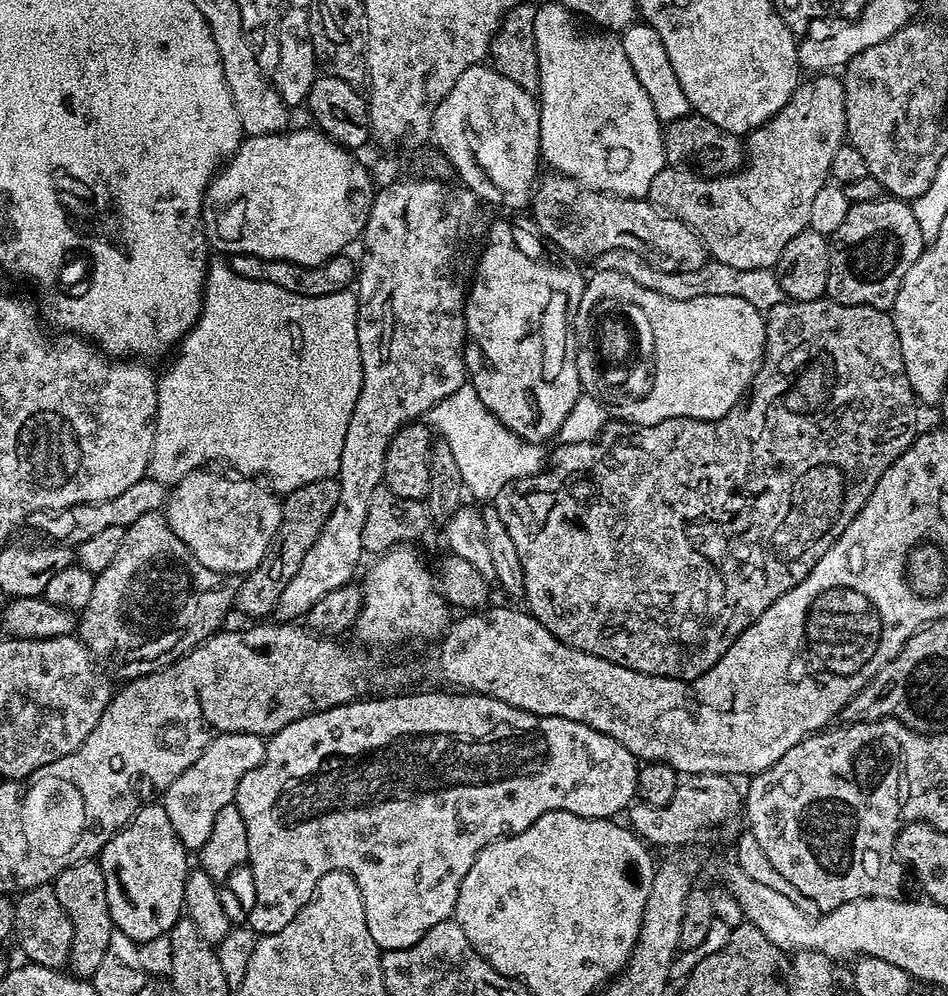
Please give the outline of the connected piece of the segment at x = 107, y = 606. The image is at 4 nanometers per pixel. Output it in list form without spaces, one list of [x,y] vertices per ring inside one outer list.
[[[160,510],[143,514],[142,518],[135,519],[132,525],[125,528],[122,547],[119,548],[118,555],[114,557],[114,562],[110,562],[110,566],[106,566],[106,570],[95,573],[95,577],[96,581],[94,582],[94,590],[90,594],[90,602],[86,602],[86,606],[78,616],[78,639],[88,647],[88,651],[97,661],[109,660],[110,663],[116,664],[116,672],[118,675],[124,676],[123,678],[135,678],[149,672],[156,672],[165,664],[179,660],[184,653],[191,651],[199,644],[203,644],[205,640],[209,640],[211,636],[221,631],[225,627],[224,619],[227,618],[228,611],[233,611],[236,603],[237,577],[224,575],[202,566],[201,562],[198,562],[198,558],[183,544],[183,540],[178,538],[178,535],[171,529],[165,513]]]

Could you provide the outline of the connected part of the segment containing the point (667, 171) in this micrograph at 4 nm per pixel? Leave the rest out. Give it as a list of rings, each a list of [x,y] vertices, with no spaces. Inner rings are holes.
[[[816,74],[808,79],[798,85],[790,98],[790,102],[786,102],[786,106],[782,106],[782,110],[778,110],[778,114],[774,114],[774,118],[770,118],[762,127],[755,128],[754,131],[748,133],[746,137],[746,163],[740,171],[732,173],[731,176],[710,176],[701,174],[696,170],[689,170],[684,166],[665,166],[662,170],[658,170],[658,174],[654,174],[654,182],[650,182],[647,199],[655,204],[661,212],[673,216],[676,220],[681,220],[686,226],[690,226],[696,231],[700,236],[700,241],[704,243],[709,257],[715,263],[734,266],[738,270],[775,269],[778,258],[782,258],[782,250],[786,250],[786,246],[790,243],[790,238],[794,238],[794,234],[798,234],[808,227],[810,206],[818,195],[818,190],[822,190],[822,186],[829,183],[834,154],[845,144],[848,131],[843,79],[836,74]]]

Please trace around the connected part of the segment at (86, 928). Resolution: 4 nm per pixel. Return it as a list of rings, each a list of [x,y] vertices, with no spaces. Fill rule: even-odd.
[[[99,859],[79,860],[74,866],[62,870],[62,874],[56,876],[54,887],[58,902],[62,902],[62,910],[66,910],[70,926],[74,930],[67,967],[71,975],[77,978],[91,978],[106,954],[106,946],[110,943],[110,934],[114,930],[110,906],[106,902],[106,878],[102,874]]]

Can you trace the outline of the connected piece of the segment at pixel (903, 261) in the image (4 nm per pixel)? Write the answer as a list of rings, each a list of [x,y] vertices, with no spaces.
[[[881,198],[851,205],[842,226],[832,232],[828,242],[830,274],[827,299],[850,306],[891,309],[902,286],[902,278],[906,278],[906,270],[918,262],[925,247],[911,203]]]

